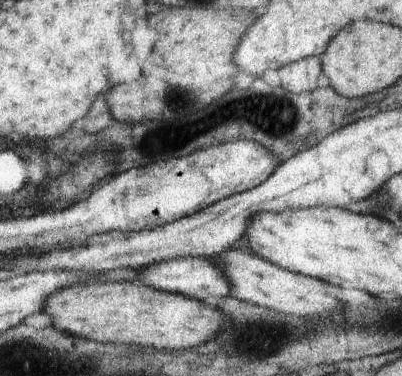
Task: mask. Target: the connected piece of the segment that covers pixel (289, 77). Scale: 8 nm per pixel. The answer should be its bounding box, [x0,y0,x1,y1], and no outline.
[278,56,322,94]

